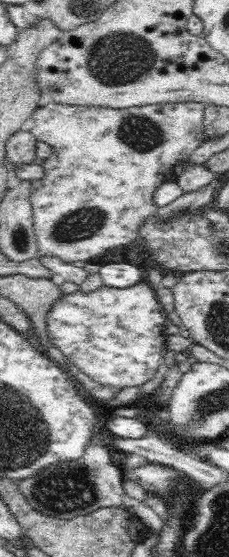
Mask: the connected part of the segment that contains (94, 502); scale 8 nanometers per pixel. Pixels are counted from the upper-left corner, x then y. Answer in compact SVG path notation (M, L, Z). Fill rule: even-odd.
M91 444L88 448L85 448L82 458L78 458L78 460L56 462L56 464L50 464L50 466L46 466L46 468L42 468L42 470L36 472L34 476L20 479L19 489L26 499L28 499L28 502L38 510L38 512L42 512L42 514L46 516L70 520L83 514L93 513L94 510L109 508L109 506L127 506L134 509L135 514L138 514L138 517L148 527L156 531L159 530L162 526L161 518L142 500L125 500L126 493L124 492L122 484L121 470L118 470L118 465L114 465L114 462L112 462L110 450L104 445Z

